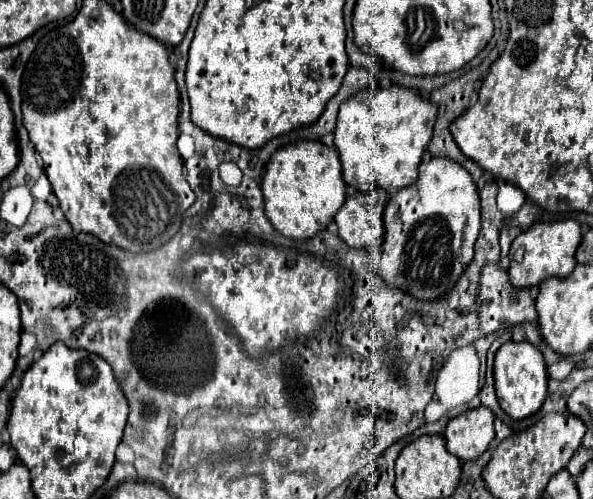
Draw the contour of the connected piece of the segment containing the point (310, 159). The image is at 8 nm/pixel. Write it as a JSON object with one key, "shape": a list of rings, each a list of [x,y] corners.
{"shape":[[[297,141],[277,149],[261,179],[265,213],[273,229],[291,239],[311,239],[323,231],[345,203],[345,181],[341,177],[339,155],[321,141]]]}

